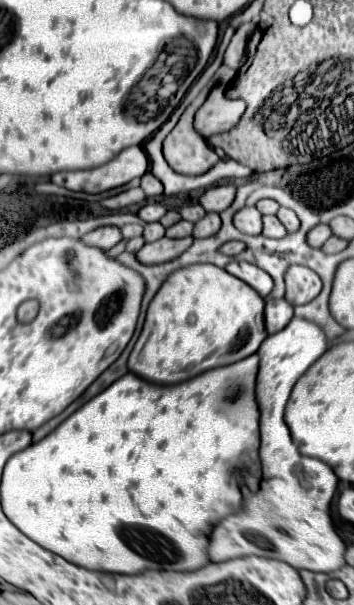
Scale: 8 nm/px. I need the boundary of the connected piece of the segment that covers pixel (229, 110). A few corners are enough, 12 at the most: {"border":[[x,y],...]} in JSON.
{"border":[[215,86],[199,112],[195,130],[207,140],[229,132],[245,112],[245,100]]}

